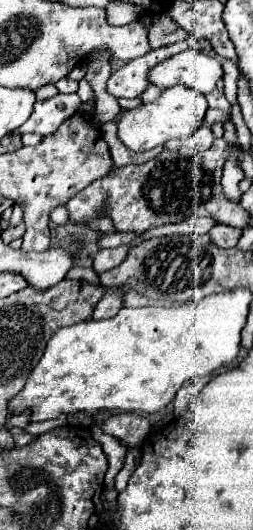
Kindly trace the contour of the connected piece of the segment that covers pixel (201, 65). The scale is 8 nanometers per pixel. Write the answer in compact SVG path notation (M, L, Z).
M193 48L171 56L165 62L153 66L153 70L149 70L149 82L159 88L183 84L201 94L209 94L221 78L221 64L213 56L207 56L203 50Z

